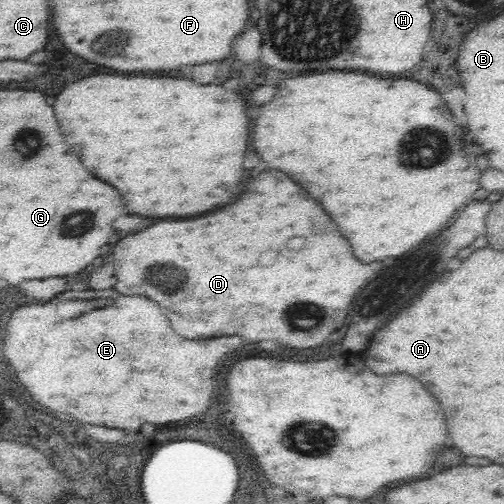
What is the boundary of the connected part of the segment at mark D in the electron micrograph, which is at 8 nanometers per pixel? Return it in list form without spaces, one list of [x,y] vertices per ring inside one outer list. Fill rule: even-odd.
[[[266,170],[258,178],[252,178],[240,194],[240,200],[234,200],[232,208],[228,206],[194,220],[158,222],[134,236],[122,238],[112,250],[112,262],[116,270],[114,290],[124,296],[146,296],[158,302],[174,332],[188,340],[238,334],[250,342],[278,340],[290,348],[324,344],[330,332],[344,326],[354,296],[384,268],[384,262],[360,264],[352,256],[348,242],[338,234],[330,216],[308,192],[280,170]],[[292,236],[306,238],[306,246],[300,252],[286,248],[286,240]],[[174,272],[182,276],[180,282],[170,282],[170,286],[166,286],[166,280],[176,276]]]

